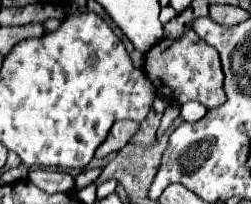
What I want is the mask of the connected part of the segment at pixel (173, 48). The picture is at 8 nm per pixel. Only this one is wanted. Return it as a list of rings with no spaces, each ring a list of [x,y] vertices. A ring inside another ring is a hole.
[[[187,30],[175,40],[165,38],[155,44],[145,54],[145,74],[157,86],[157,90],[167,96],[167,100],[175,100],[181,106],[189,100],[197,100],[207,108],[217,108],[225,102],[219,54],[213,46],[207,46],[207,42],[203,42],[193,30]]]

